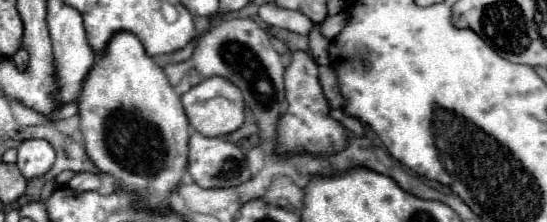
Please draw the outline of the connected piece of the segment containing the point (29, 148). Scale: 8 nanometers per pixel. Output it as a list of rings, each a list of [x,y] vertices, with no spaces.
[[[27,139],[17,151],[17,165],[27,179],[43,177],[55,161],[55,151],[45,139]]]

